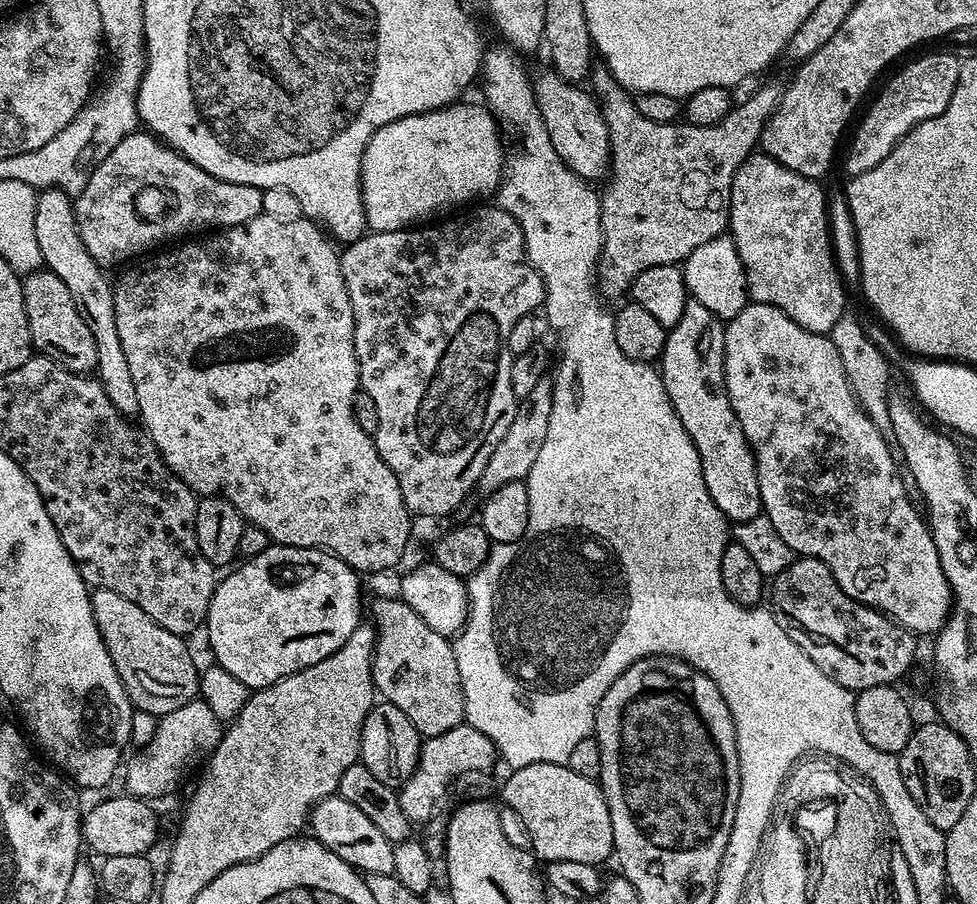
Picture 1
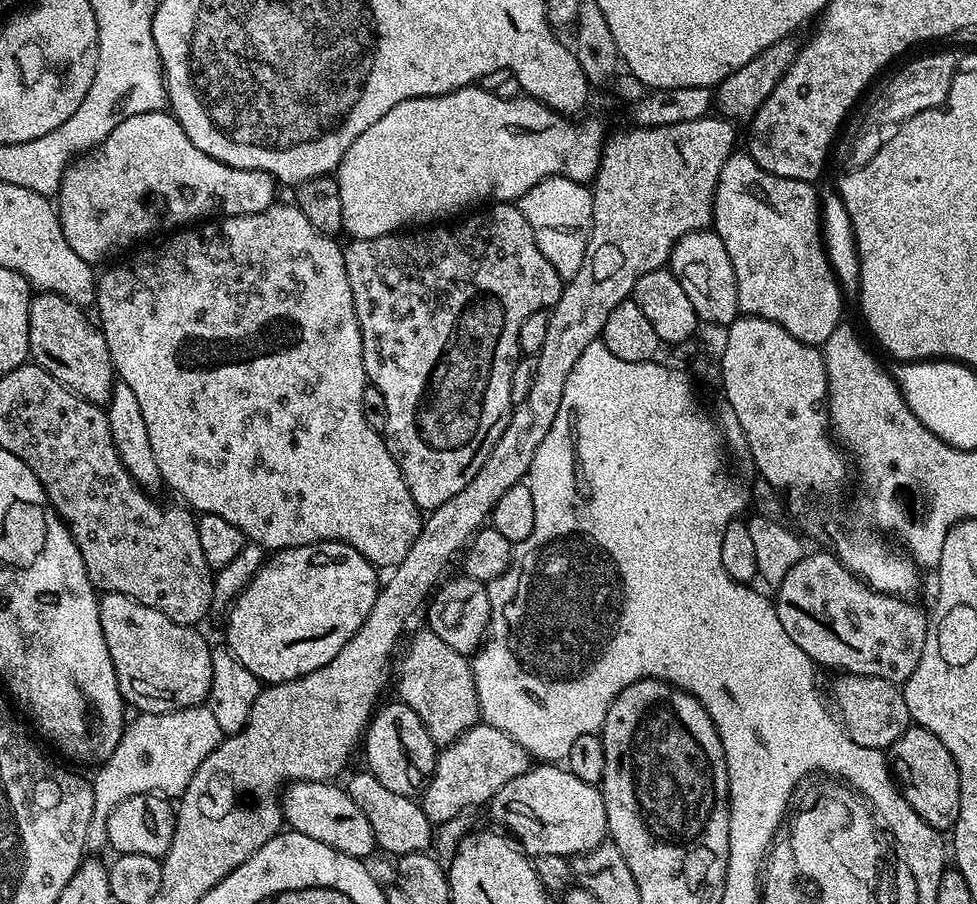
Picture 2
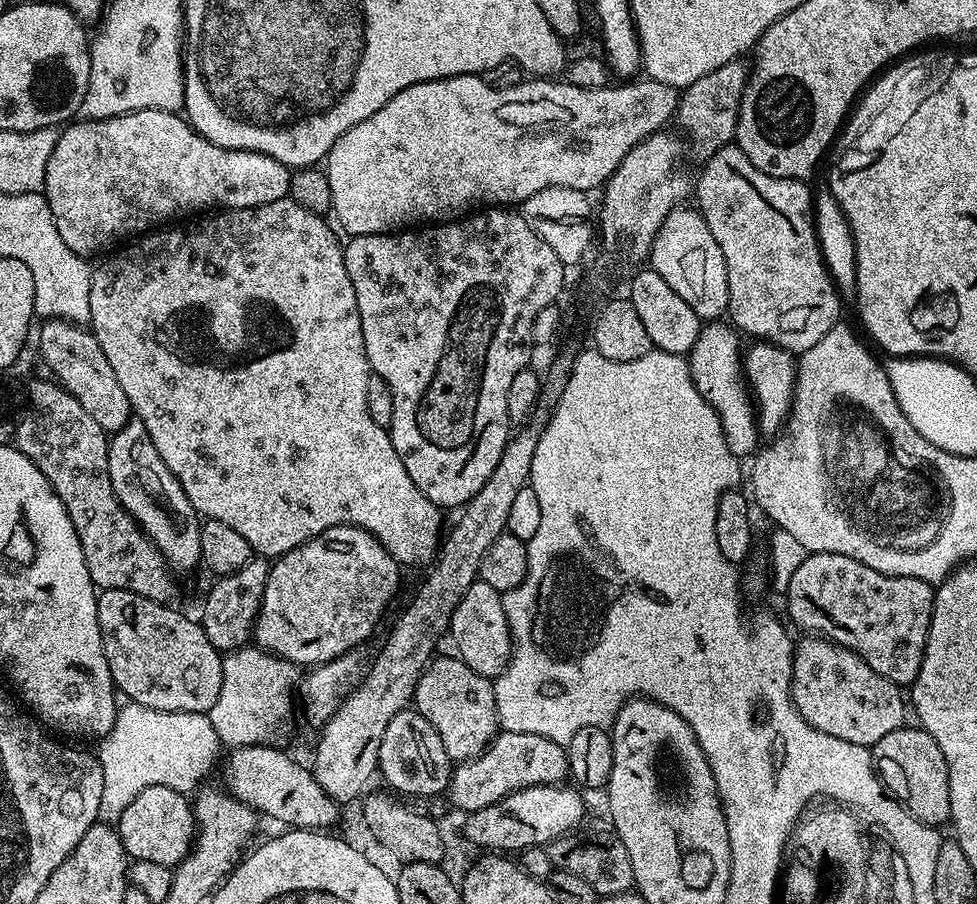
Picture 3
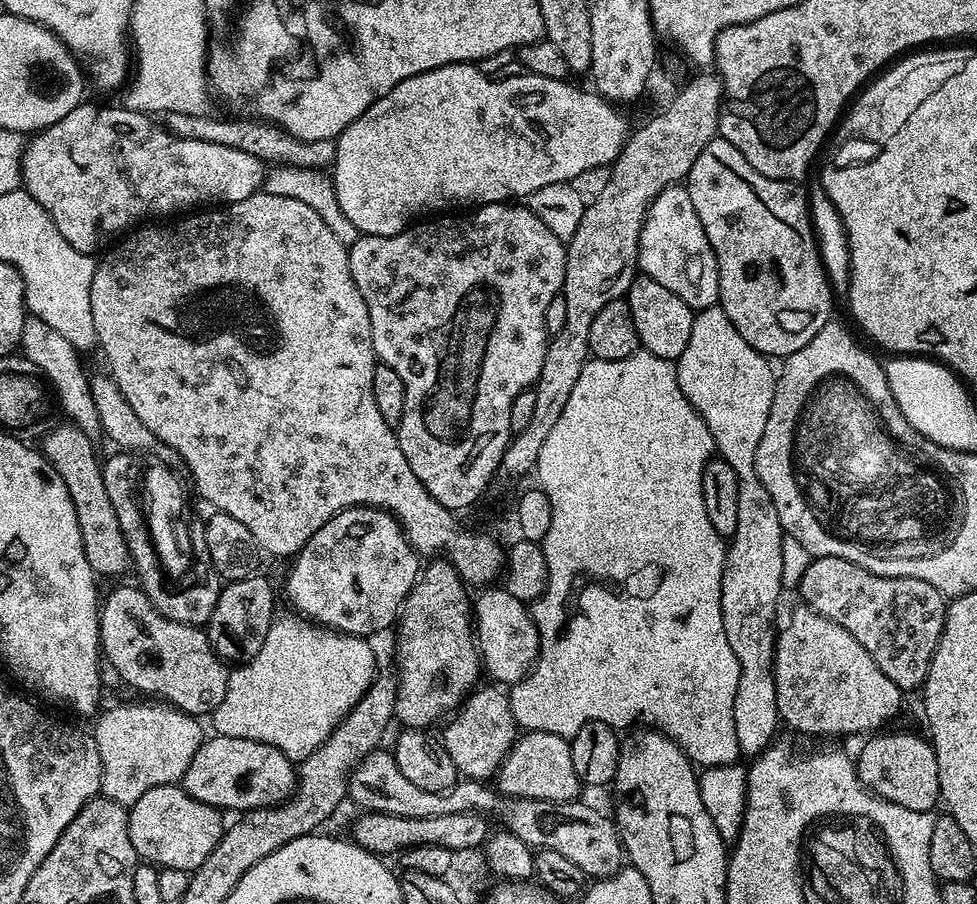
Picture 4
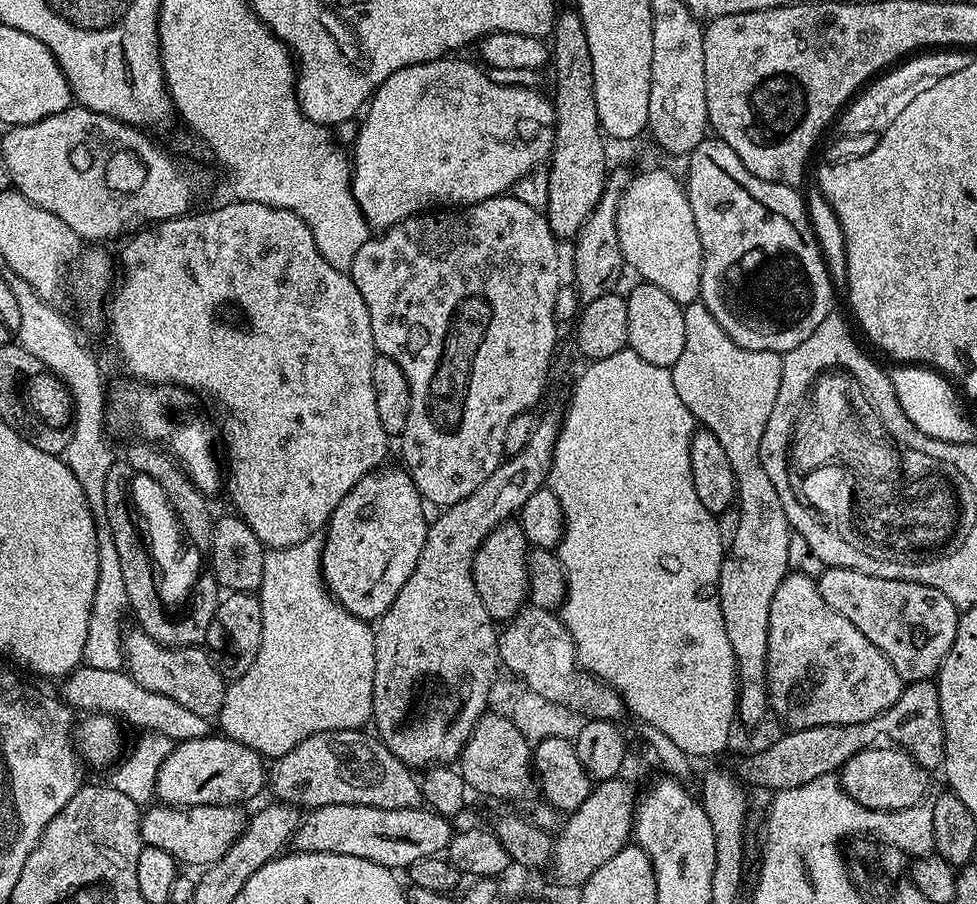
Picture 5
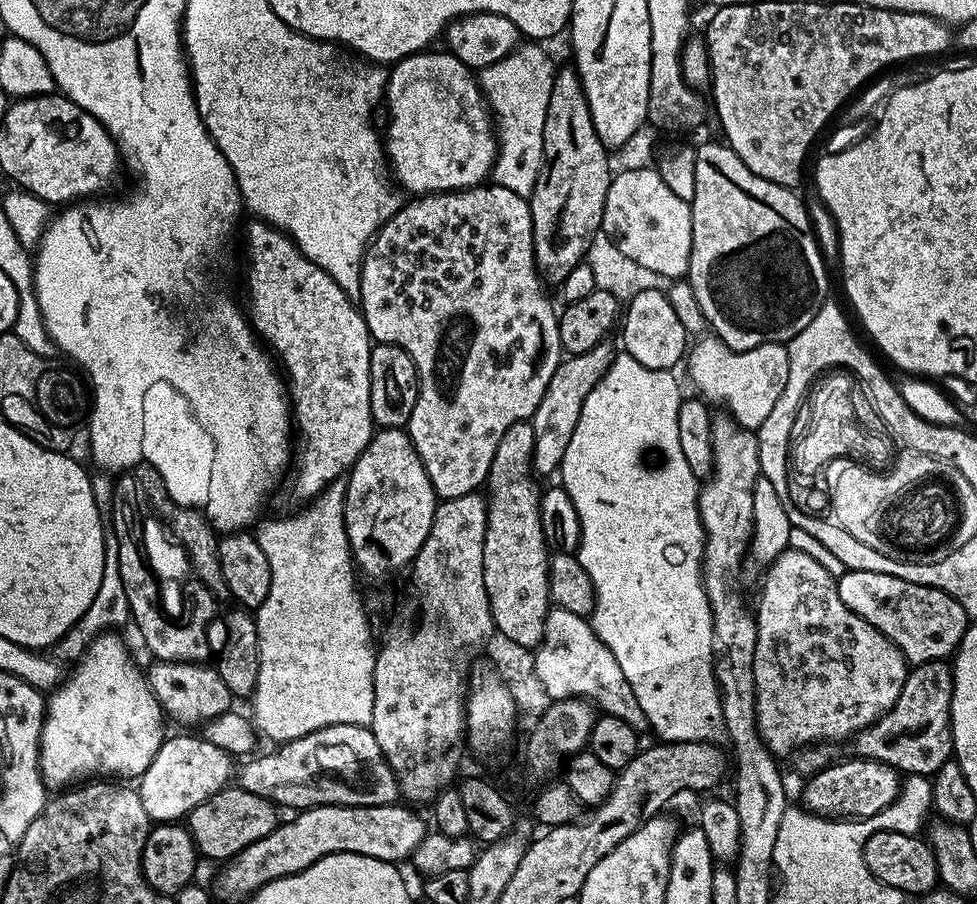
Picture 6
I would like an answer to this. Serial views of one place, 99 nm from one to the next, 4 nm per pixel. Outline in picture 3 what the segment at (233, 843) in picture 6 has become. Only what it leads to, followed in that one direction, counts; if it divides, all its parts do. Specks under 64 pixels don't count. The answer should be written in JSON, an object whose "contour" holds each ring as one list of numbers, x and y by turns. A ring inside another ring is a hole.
{"contour":[[158,785,138,794,134,802,123,810,118,823,120,841,133,861,149,860,169,866,175,866,187,858,196,838,196,830,196,818,192,815,189,797,178,790]]}

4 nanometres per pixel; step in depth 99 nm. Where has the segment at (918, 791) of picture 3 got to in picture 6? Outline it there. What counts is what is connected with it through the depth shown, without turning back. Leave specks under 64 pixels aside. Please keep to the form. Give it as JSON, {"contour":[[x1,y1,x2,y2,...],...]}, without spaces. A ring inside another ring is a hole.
{"contour":[[847,759,833,762,803,781,803,807,809,812,833,818,863,818,889,811,902,792,901,773,881,760]]}

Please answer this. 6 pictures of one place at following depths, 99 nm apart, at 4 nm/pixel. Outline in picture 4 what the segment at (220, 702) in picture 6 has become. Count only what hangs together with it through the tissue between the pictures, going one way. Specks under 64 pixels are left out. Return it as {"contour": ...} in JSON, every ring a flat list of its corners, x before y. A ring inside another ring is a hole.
{"contour":[[139,586,132,588,116,588,108,597,103,597,100,610,100,650,103,659,114,670,118,670,121,681,140,692,145,692,145,697,161,696,161,701,167,702,171,707,188,713,195,718,207,717,222,702,226,694,226,682,229,669,225,661,221,660,212,651,208,641,207,631,195,624,183,624,174,622,158,610,146,598,146,594]]}

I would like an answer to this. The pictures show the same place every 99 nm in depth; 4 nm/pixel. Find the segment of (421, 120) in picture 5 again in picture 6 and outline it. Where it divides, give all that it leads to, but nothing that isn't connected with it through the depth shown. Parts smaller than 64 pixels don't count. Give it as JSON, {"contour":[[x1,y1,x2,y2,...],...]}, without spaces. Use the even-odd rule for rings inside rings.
{"contour":[[425,50,415,52,404,60,398,60,391,65,386,89,386,105,388,104,388,136,386,132,386,160,390,165,391,175,395,183,408,194,431,194,434,192,461,192,464,188,475,188,483,185,492,175,492,165,496,163,496,149,498,147,498,136,494,131,494,117,488,107,483,92,480,90,480,82,477,73,467,68,458,57,447,50,432,52]]}

